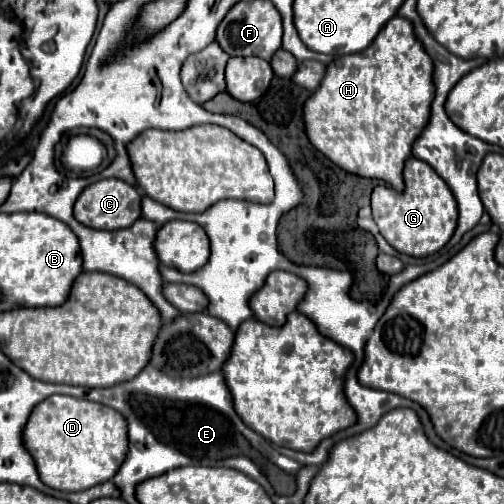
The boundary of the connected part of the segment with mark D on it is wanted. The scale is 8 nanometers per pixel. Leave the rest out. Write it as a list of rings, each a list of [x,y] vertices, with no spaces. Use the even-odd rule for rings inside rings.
[[[50,396],[30,412],[22,440],[46,486],[76,492],[102,484],[116,474],[126,456],[126,420],[120,412],[104,404],[74,396]]]

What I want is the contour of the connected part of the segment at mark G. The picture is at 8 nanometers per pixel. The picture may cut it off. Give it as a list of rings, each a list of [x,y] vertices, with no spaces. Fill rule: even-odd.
[[[410,158],[404,166],[404,190],[376,188],[372,192],[372,218],[386,238],[386,242],[398,252],[410,256],[426,256],[440,250],[456,230],[456,200],[448,184],[422,160]]]

